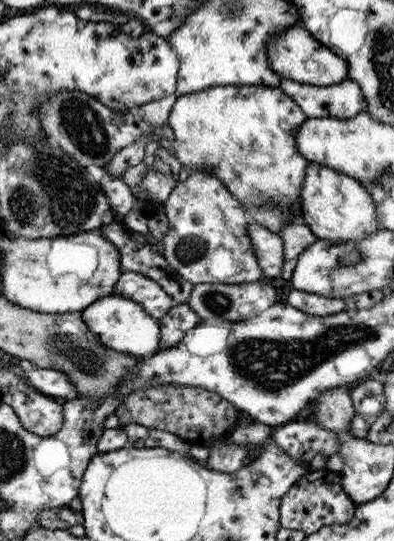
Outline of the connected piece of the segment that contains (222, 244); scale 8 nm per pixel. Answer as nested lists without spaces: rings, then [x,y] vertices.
[[[193,169],[184,182],[178,183],[161,203],[163,213],[169,221],[167,234],[163,236],[163,257],[167,264],[175,269],[184,281],[193,284],[239,284],[265,279],[257,264],[251,240],[247,236],[246,216],[239,201],[227,191],[227,188],[209,171]]]

